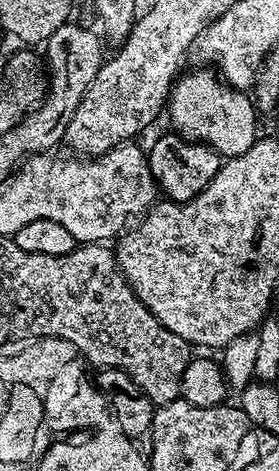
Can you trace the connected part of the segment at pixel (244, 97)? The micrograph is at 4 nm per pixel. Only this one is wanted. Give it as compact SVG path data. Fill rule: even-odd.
M200 68L193 74L177 77L170 95L172 122L183 137L212 147L221 159L237 158L258 141L256 118L258 111L253 99L243 90L233 90L212 68Z

